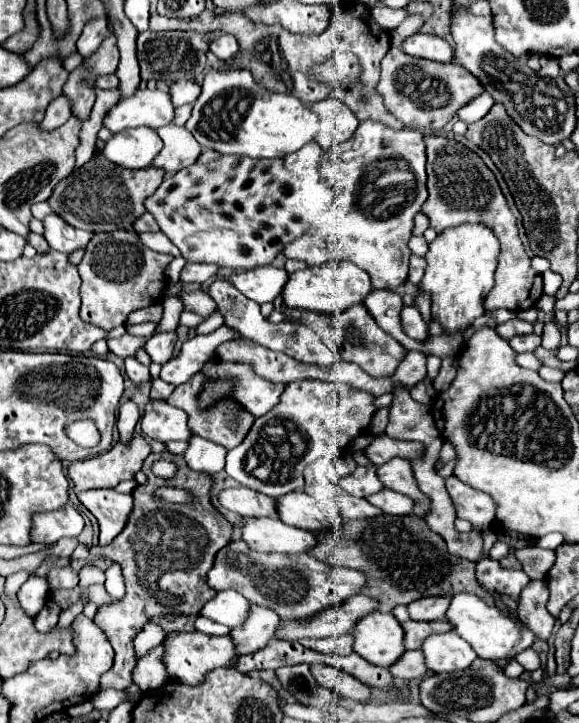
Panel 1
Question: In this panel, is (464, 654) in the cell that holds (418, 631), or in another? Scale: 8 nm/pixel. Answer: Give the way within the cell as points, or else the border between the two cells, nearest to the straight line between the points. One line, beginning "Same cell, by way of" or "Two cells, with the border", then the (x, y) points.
Two cells, with the border (422, 649), (423, 642), (429, 636), (432, 636), (433, 634), (447, 633), (453, 629)

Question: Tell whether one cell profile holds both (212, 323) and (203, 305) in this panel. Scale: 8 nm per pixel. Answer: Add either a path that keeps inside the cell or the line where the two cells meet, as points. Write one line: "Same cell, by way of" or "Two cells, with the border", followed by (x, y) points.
Two cells, with the border (202, 319), (207, 319), (216, 309)

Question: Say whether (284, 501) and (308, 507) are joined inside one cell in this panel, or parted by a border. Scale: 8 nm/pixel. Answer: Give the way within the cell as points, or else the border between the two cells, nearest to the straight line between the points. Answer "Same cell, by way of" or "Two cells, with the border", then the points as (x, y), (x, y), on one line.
Same cell, by way of (296, 506)

